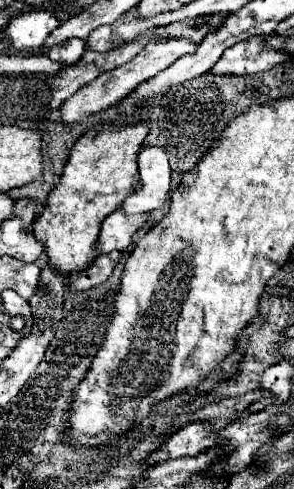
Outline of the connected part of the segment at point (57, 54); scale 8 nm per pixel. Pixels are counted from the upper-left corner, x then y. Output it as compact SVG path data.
M69 39L69 41L63 41L63 43L55 45L55 47L51 47L47 55L49 55L51 61L57 61L57 63L67 67L67 65L77 63L79 57L83 55L83 51L85 51L85 41Z

